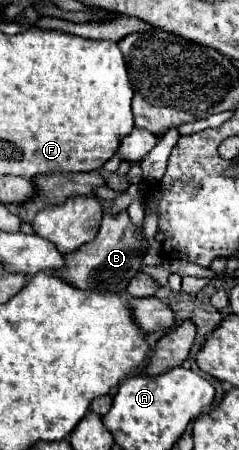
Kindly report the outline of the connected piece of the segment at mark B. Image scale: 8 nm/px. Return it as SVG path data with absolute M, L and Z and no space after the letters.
M121 212L115 218L105 214L101 230L95 236L95 240L81 244L81 248L65 254L63 268L55 270L53 274L69 284L75 284L75 288L81 288L83 292L99 290L99 292L109 292L109 294L121 294L125 292L129 280L139 272L143 256L145 256L143 232L135 230L127 212Z

